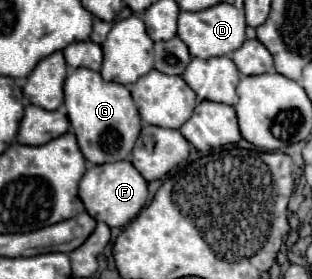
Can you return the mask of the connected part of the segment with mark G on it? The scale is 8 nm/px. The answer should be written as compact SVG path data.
M80 67L66 77L64 95L66 95L64 103L66 113L76 133L78 147L90 163L102 165L102 163L130 159L142 121L138 115L138 107L134 105L130 91L124 85L118 85L114 81L104 81L98 71Z

